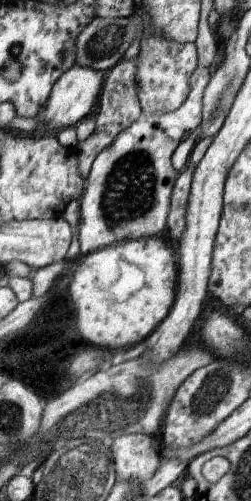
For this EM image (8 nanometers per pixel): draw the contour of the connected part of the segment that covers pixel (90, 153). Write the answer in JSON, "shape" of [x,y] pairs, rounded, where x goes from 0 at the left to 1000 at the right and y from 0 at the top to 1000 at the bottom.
{"shape":[[[546,120],[470,122],[414,152],[410,174],[382,212],[378,257],[339,281],[319,283],[299,293],[315,319],[315,341],[343,359],[371,319],[422,295],[494,257],[510,257],[566,232],[562,208],[546,186]]]}

